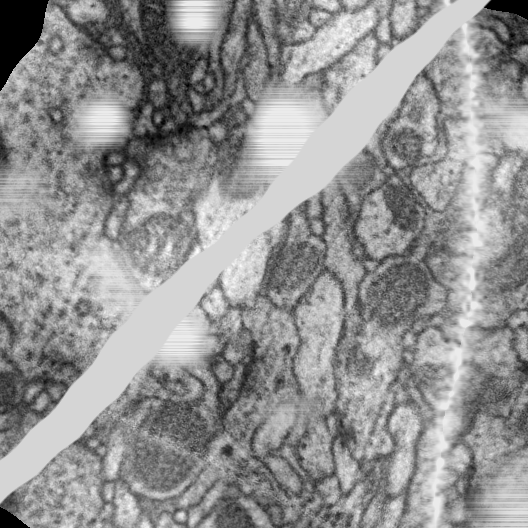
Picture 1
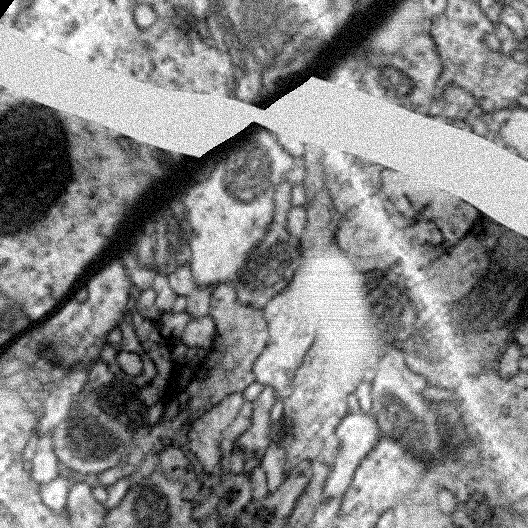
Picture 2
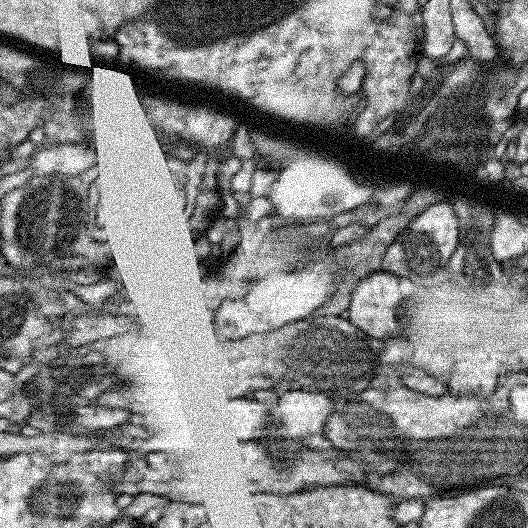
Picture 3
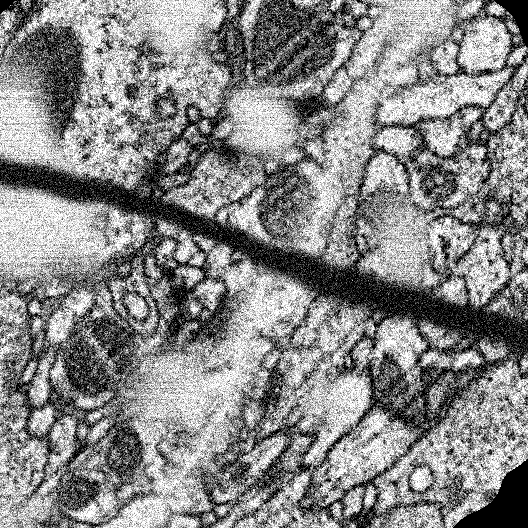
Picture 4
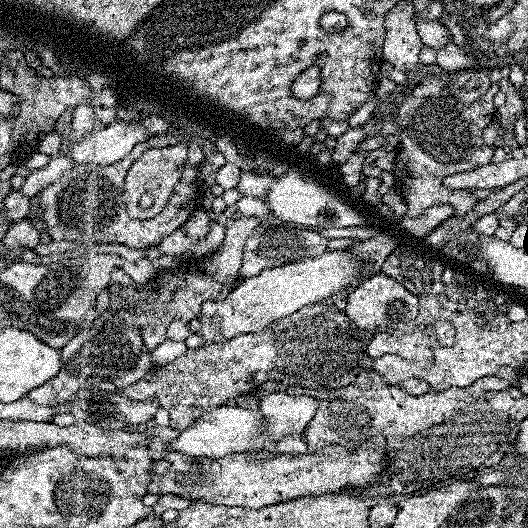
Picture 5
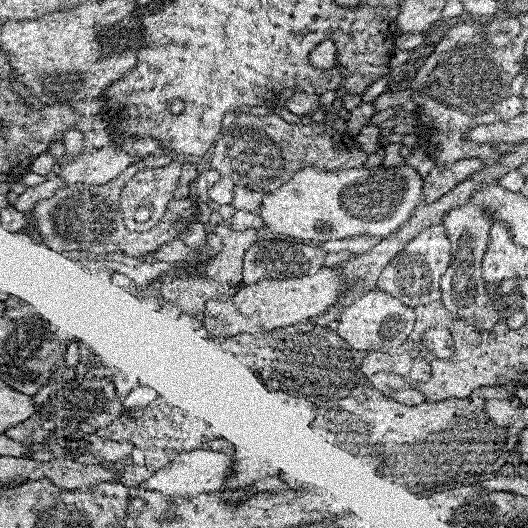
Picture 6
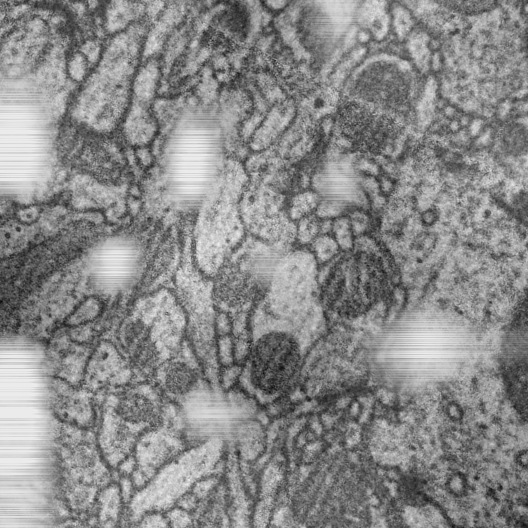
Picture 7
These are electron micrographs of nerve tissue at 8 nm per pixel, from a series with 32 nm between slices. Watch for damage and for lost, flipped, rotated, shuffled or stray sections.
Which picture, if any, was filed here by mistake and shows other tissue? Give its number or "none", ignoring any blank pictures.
none

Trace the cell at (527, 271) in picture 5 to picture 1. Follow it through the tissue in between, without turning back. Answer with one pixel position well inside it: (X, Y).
(298, 60)

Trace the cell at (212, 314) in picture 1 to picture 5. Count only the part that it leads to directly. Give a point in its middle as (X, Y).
(252, 185)

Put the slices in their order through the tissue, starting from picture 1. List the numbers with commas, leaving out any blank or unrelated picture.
1, 7, 2, 4, 3, 6, 5

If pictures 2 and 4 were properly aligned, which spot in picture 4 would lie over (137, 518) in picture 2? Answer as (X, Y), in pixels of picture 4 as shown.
(108, 461)

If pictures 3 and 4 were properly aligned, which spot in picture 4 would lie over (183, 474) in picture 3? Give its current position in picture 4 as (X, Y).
(365, 448)

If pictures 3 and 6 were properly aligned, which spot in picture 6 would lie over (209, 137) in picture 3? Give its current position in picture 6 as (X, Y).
(188, 146)

